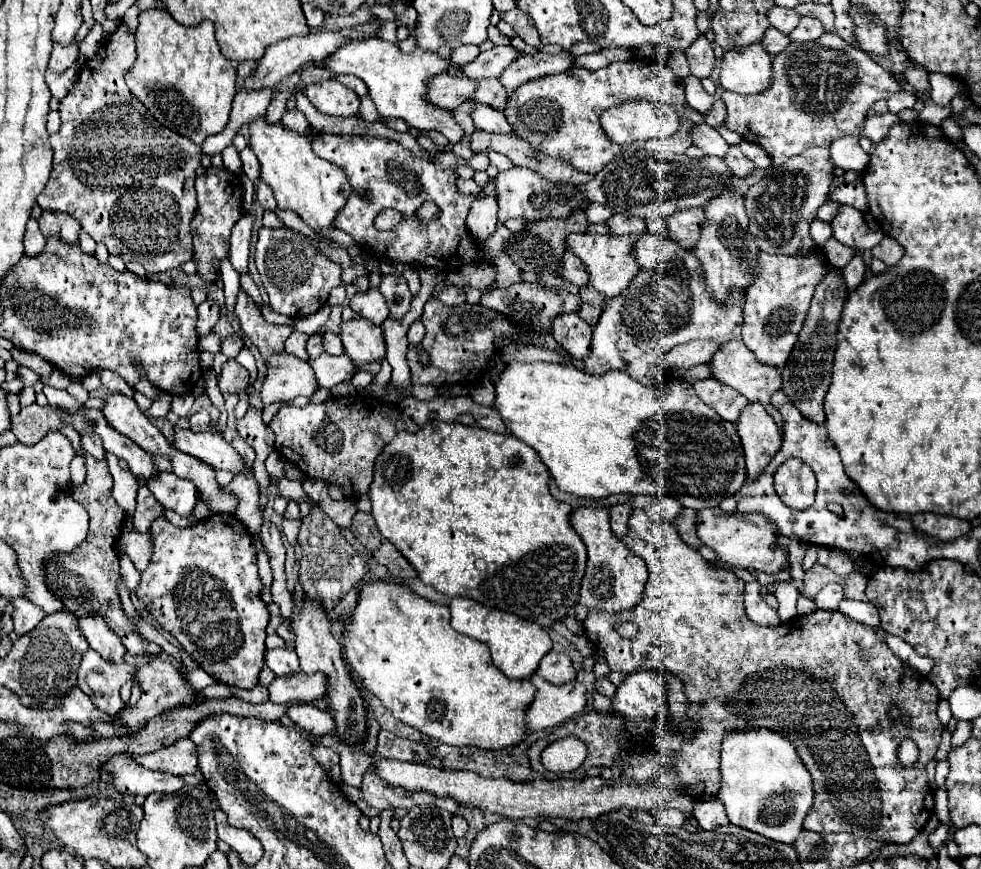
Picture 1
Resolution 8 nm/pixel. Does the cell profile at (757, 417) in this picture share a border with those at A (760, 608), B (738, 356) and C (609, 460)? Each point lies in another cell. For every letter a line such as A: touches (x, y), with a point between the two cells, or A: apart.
A: apart
B: touches (769, 413)
C: touches (743, 450)

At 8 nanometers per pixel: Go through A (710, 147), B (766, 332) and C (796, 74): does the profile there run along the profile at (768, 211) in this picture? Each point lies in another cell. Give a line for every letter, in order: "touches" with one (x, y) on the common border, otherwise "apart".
A: apart
B: touches (788, 254)
C: touches (799, 154)

